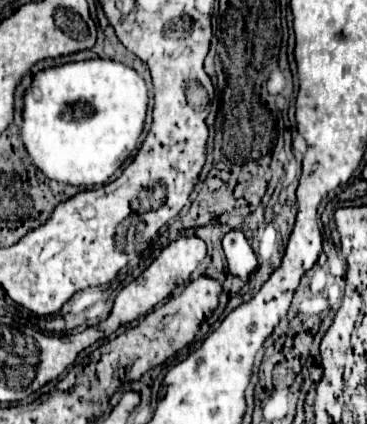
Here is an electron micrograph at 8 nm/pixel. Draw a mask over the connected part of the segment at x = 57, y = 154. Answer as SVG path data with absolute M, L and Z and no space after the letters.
M111 59L67 63L39 71L23 107L23 143L45 177L75 185L105 185L135 151L147 115L147 87L141 75Z

